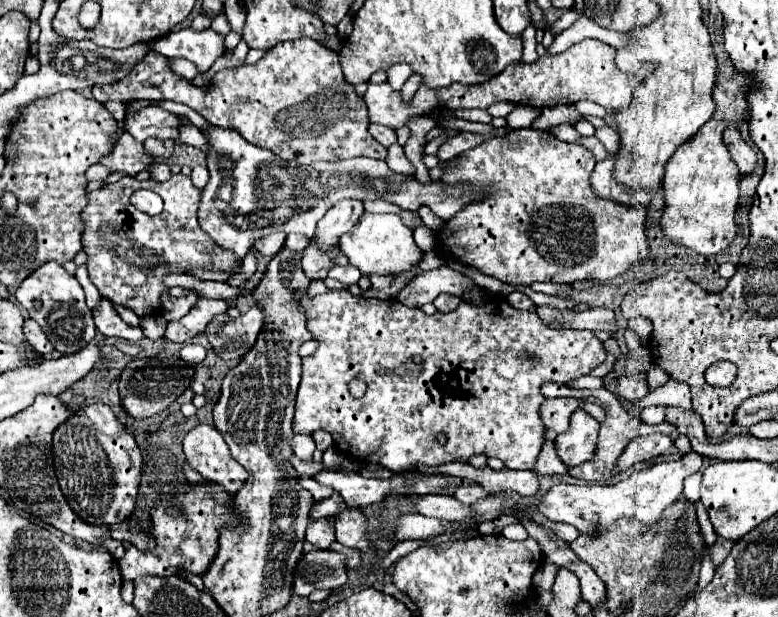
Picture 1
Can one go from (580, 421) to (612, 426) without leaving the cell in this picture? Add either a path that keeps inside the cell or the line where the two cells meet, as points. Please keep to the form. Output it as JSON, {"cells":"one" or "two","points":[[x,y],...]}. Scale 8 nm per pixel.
{"cells":"two","points":[[568,467],[579,466],[594,457],[599,436],[599,424]]}

